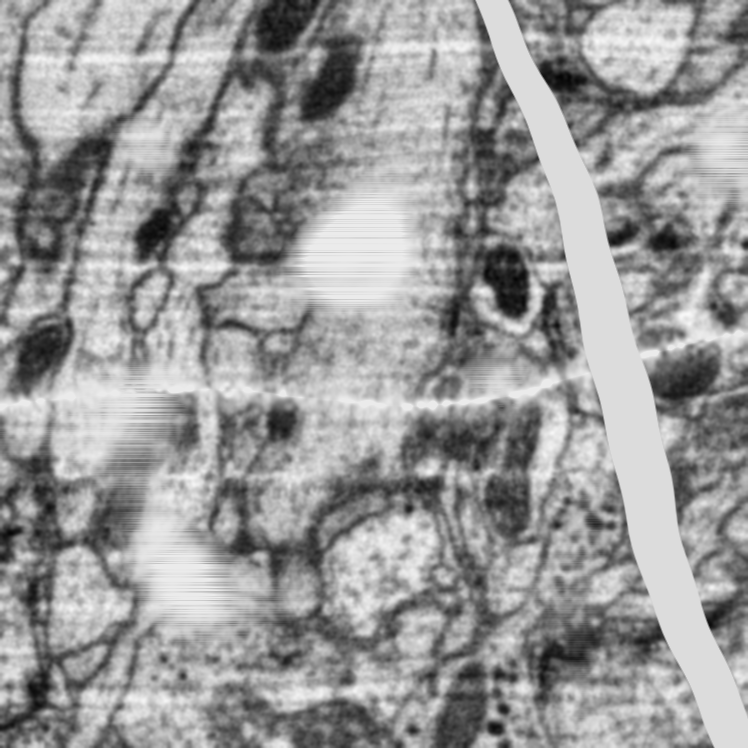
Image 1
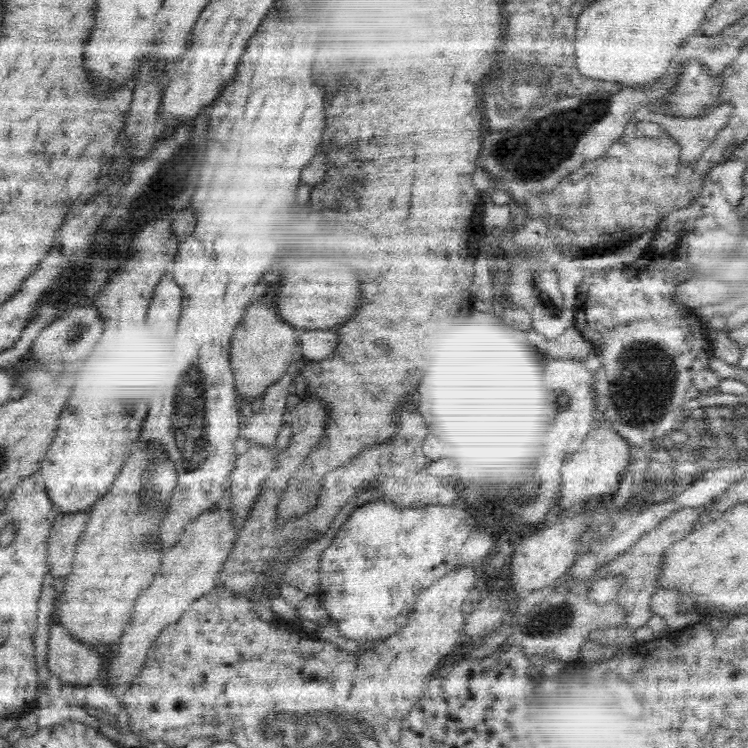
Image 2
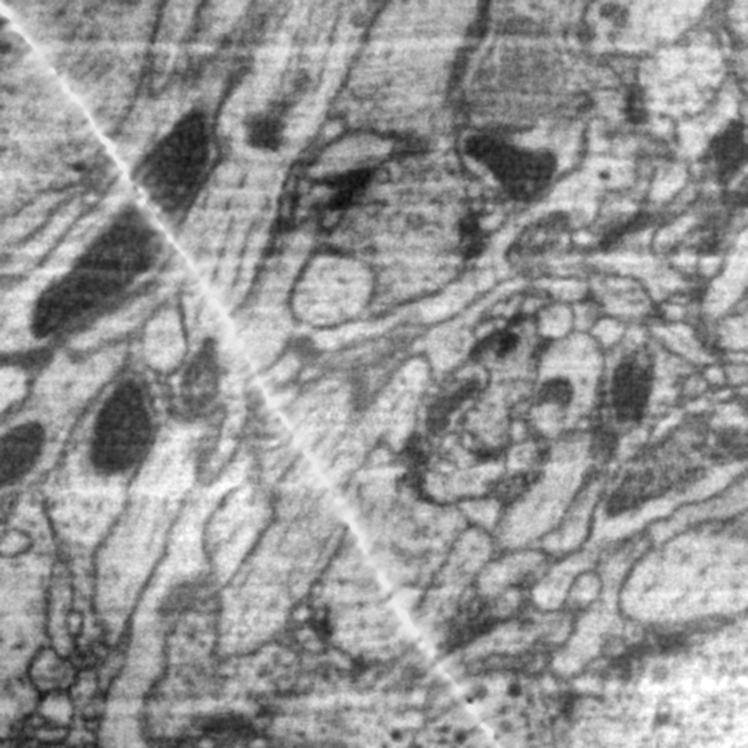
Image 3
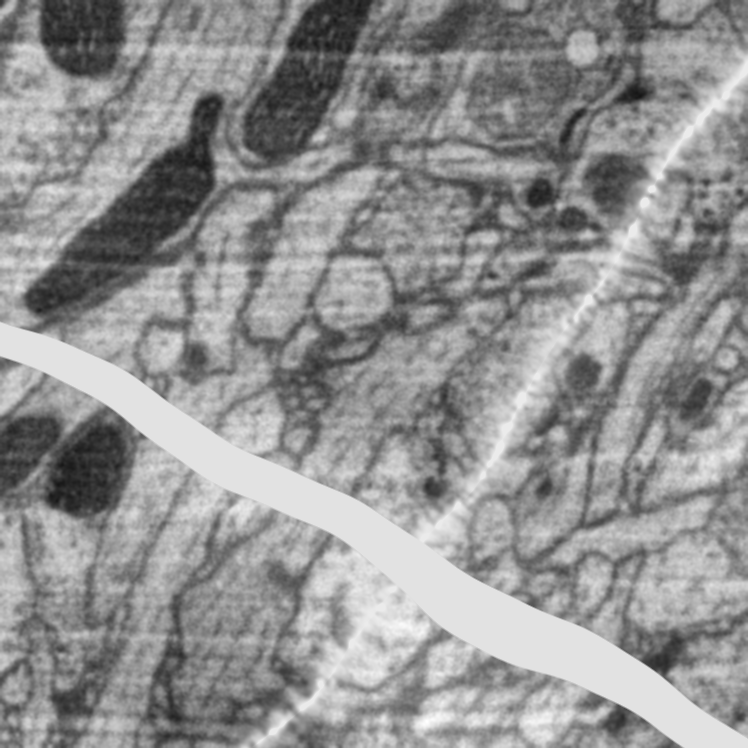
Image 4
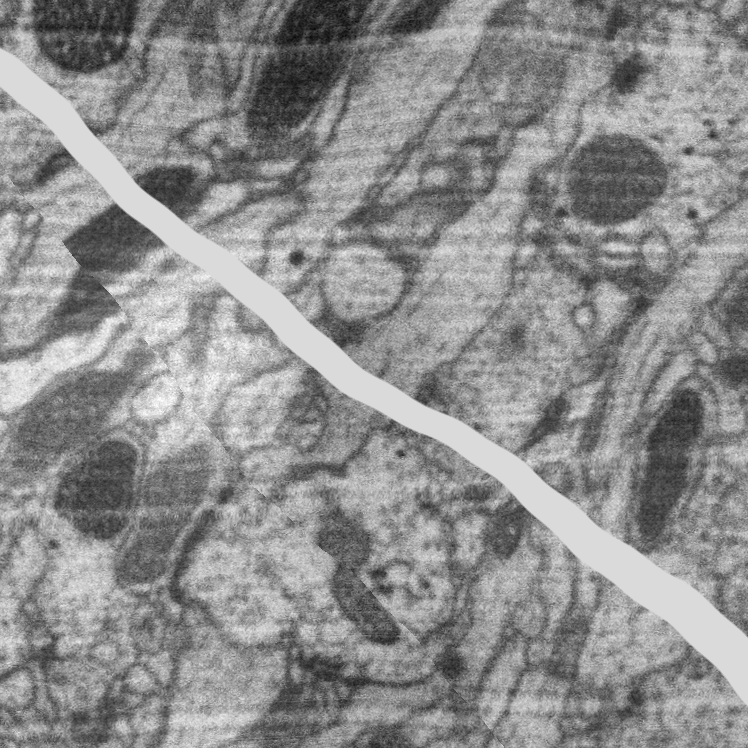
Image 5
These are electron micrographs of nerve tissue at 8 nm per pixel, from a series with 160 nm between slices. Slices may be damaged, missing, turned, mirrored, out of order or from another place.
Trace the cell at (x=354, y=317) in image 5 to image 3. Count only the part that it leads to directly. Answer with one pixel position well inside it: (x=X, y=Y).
(x=334, y=290)

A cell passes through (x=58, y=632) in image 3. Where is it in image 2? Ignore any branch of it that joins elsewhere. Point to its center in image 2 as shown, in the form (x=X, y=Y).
(x=69, y=529)

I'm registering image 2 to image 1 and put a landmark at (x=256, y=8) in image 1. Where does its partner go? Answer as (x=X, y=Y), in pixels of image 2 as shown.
(x=272, y=5)

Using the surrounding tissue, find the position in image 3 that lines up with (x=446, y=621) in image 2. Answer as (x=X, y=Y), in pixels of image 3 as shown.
(x=440, y=614)

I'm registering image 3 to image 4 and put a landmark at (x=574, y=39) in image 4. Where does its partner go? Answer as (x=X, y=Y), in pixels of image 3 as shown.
(x=569, y=35)

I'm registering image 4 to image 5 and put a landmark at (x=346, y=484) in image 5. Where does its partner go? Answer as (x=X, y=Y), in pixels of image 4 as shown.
(x=364, y=480)

